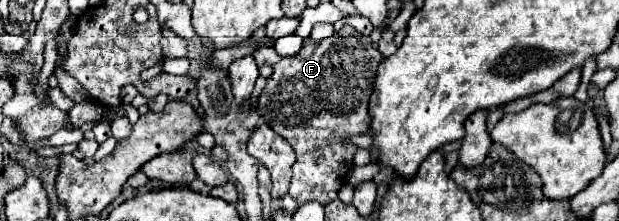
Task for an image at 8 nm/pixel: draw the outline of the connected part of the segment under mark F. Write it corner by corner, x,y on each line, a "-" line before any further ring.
346,25
322,41
306,37
304,47
296,55
284,57
274,65
274,73
268,77
258,105
260,113
264,113
264,121
272,125
296,153
288,193
298,205
308,201
328,205
338,199
338,191
348,181
356,153
356,147
346,143
346,137
368,133
368,99
380,61
382,53
372,45
370,37

